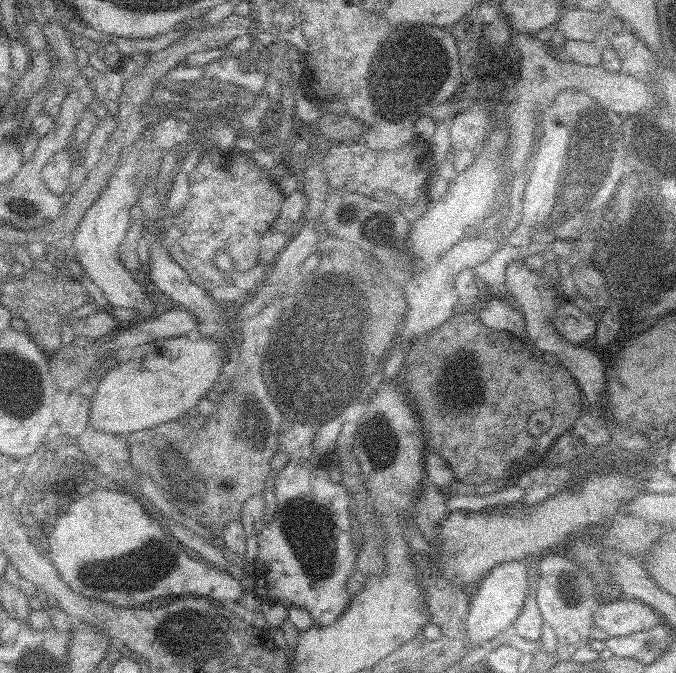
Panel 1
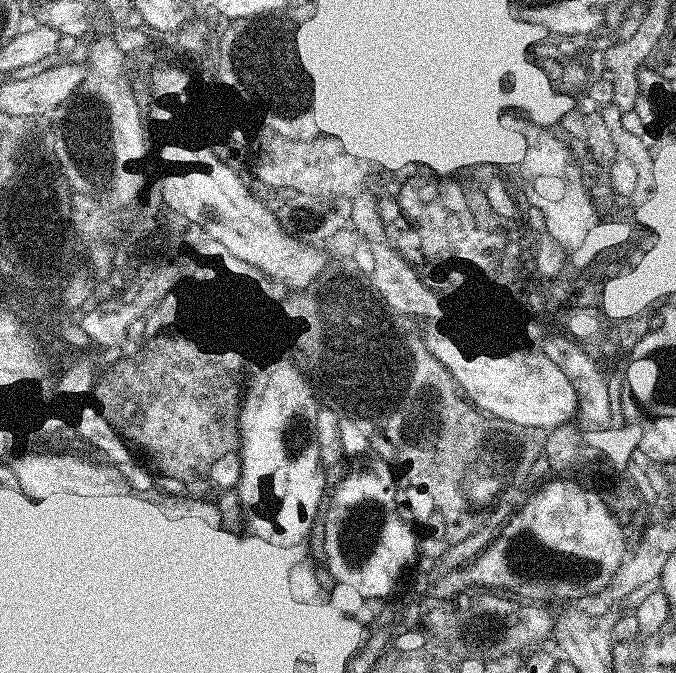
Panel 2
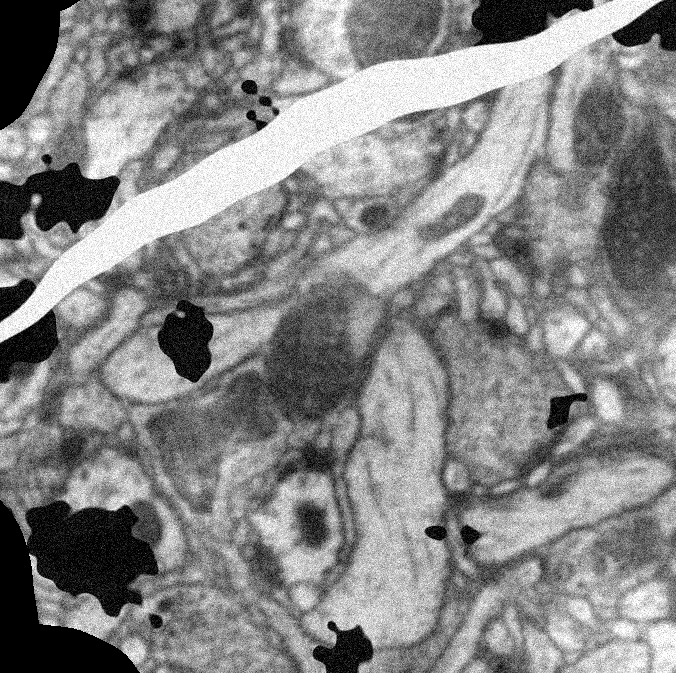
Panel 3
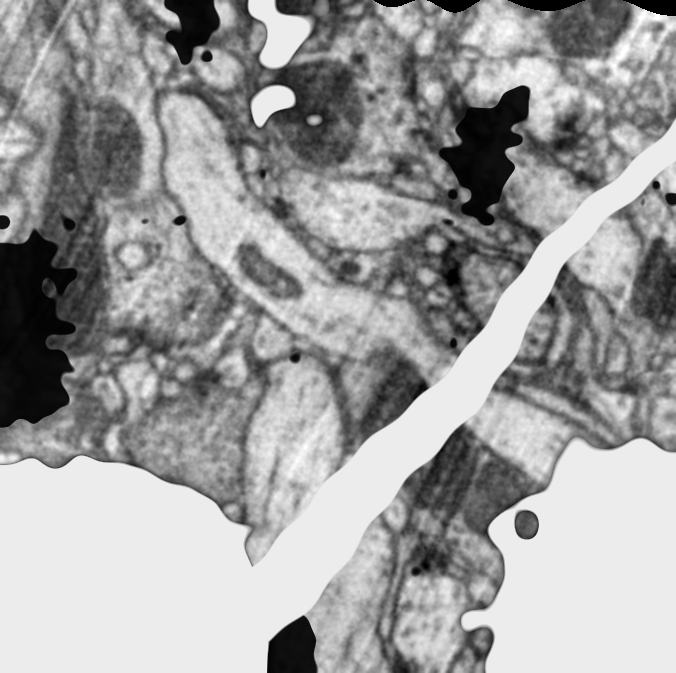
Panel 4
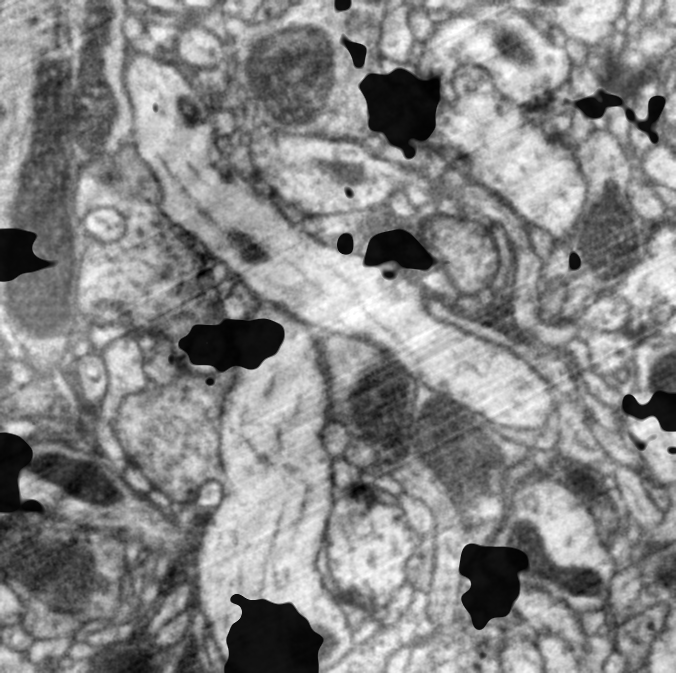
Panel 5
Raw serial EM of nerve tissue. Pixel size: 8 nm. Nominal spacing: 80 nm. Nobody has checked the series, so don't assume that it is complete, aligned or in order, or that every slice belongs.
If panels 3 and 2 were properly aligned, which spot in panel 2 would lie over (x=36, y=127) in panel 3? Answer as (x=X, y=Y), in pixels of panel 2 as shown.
(x=634, y=177)

